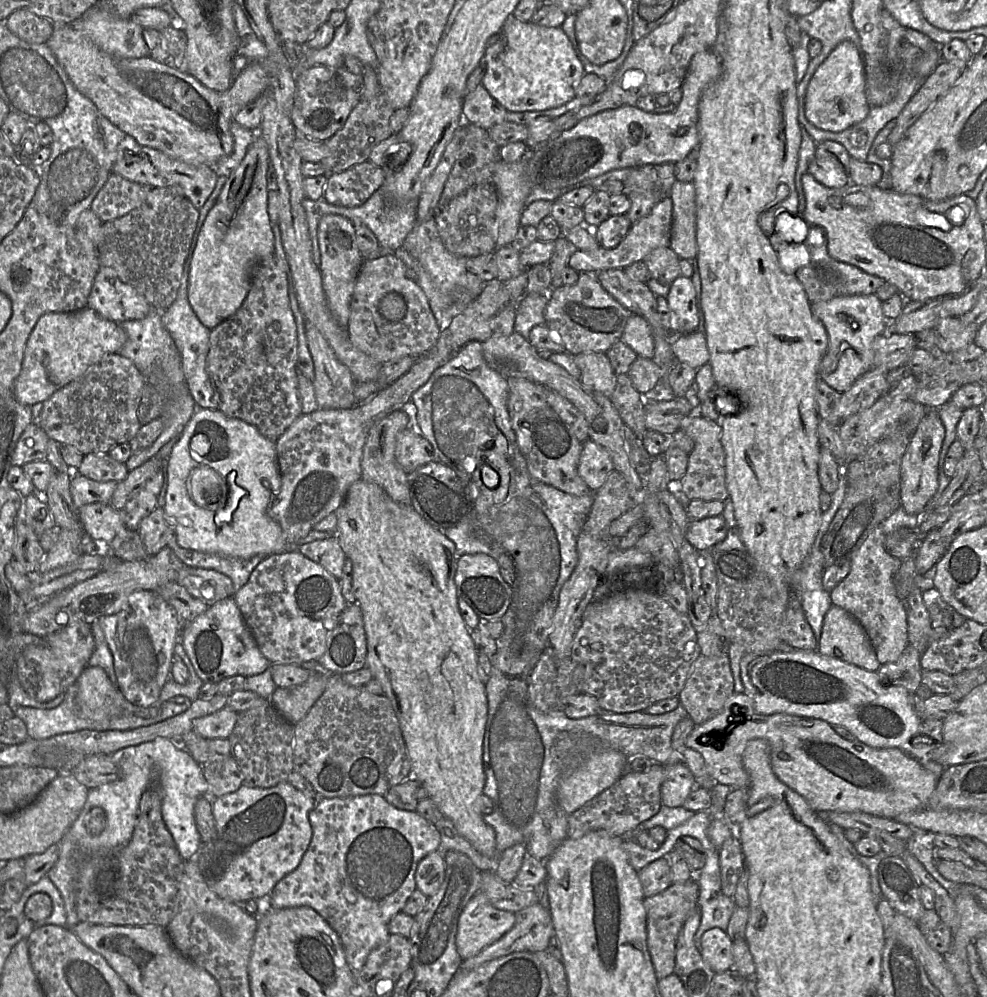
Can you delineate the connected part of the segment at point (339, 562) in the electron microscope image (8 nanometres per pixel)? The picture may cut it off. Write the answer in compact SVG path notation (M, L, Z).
M336 536L300 545L297 550L326 569L337 580L342 577L346 556Z

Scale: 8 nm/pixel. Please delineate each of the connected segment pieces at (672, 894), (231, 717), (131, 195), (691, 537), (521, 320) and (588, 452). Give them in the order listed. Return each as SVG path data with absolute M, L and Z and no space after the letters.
M694 879L672 883L659 894L645 898L647 947L657 979L674 973L676 943L680 930L689 915L698 908L699 885Z
M224 708L193 722L192 730L207 739L226 739L232 733L238 713L231 708Z
M111 173L89 208L102 222L108 222L139 207L151 189Z
M722 515L690 520L686 531L688 542L699 552L709 552L727 535L728 526Z
M527 294L520 302L514 321L514 331L528 339L534 326L545 323L544 311L548 294Z
M588 439L583 443L578 463L578 473L588 488L595 493L600 489L614 465L608 451Z

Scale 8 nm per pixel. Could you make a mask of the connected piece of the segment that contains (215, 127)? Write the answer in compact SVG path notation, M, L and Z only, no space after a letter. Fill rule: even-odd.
M70 24L54 26L46 45L75 88L90 99L101 114L115 126L133 137L141 146L154 148L188 164L214 167L219 160L229 156L234 149L230 126L236 114L271 88L264 60L250 61L244 69L238 70L229 89L216 92L205 87L186 71L180 71L151 57L127 59L113 56L100 49L90 38Z

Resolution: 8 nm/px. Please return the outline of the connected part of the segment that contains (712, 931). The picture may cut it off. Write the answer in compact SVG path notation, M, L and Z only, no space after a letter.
M718 927L710 928L703 933L699 950L715 973L734 968L732 944L727 932Z

